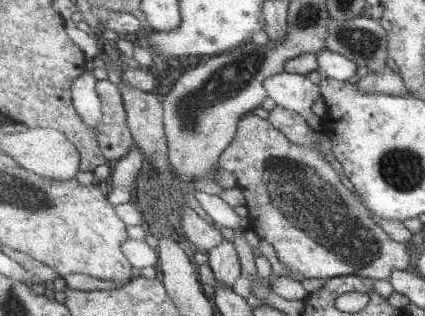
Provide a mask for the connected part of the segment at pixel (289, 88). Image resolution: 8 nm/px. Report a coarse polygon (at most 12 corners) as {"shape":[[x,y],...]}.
{"shape":[[282,72],[265,81],[268,97],[299,113],[315,131],[325,118],[313,113],[320,85]]}

